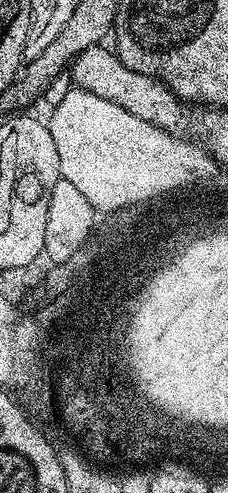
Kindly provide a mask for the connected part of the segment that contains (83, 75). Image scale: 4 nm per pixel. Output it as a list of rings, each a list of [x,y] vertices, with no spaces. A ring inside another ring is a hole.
[[[97,44],[88,46],[69,67],[73,83],[86,92],[96,94],[98,98],[108,98],[128,110],[128,114],[136,114],[136,118],[144,118],[144,122],[157,125],[175,125],[179,113],[184,109],[183,101],[164,82],[152,78],[148,74],[140,74],[136,70],[128,70],[124,62],[109,47]]]

